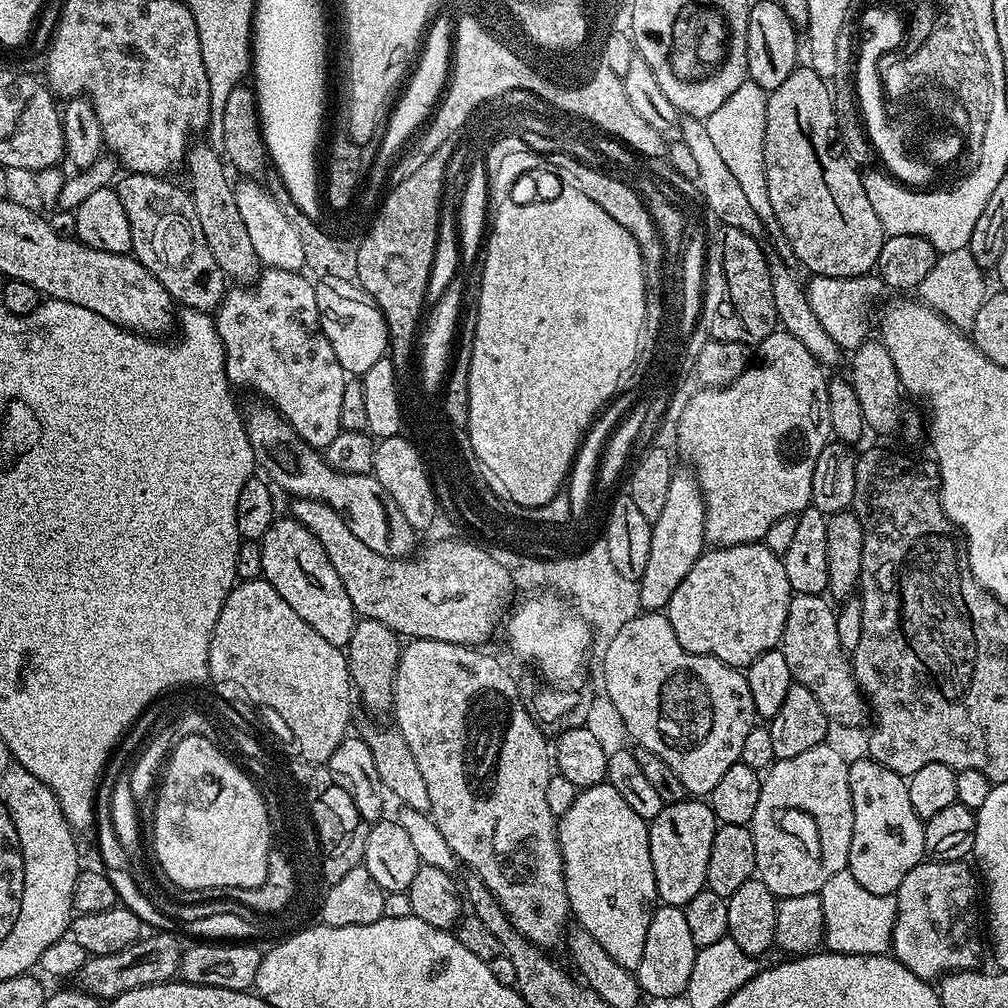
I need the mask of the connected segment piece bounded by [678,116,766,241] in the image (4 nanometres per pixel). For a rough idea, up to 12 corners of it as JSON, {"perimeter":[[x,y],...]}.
{"perimeter":[[704,120],[678,124],[704,204],[758,241],[766,226],[718,155]]}

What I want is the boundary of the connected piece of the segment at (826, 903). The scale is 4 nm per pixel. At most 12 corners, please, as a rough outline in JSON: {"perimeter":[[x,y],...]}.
{"perimeter":[[846,870],[819,896],[827,951],[891,949],[895,895],[870,894]]}

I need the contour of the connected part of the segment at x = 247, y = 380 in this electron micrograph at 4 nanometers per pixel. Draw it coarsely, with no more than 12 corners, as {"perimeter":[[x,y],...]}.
{"perimeter":[[268,268],[214,319],[229,385],[311,448],[342,431],[346,373],[316,284]]}

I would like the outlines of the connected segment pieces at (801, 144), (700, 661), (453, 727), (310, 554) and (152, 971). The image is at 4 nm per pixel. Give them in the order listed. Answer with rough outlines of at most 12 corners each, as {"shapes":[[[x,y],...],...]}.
{"shapes":[[[829,81],[764,106],[775,227],[812,276],[869,275],[886,235],[838,150]],[[644,610],[605,643],[637,745],[707,797],[757,727],[747,675]],[[409,639],[390,712],[520,935],[570,909],[550,744],[479,647]],[[277,518],[263,579],[339,648],[358,613],[318,538]],[[179,938],[89,955],[79,987],[107,1002],[179,973]]]}

